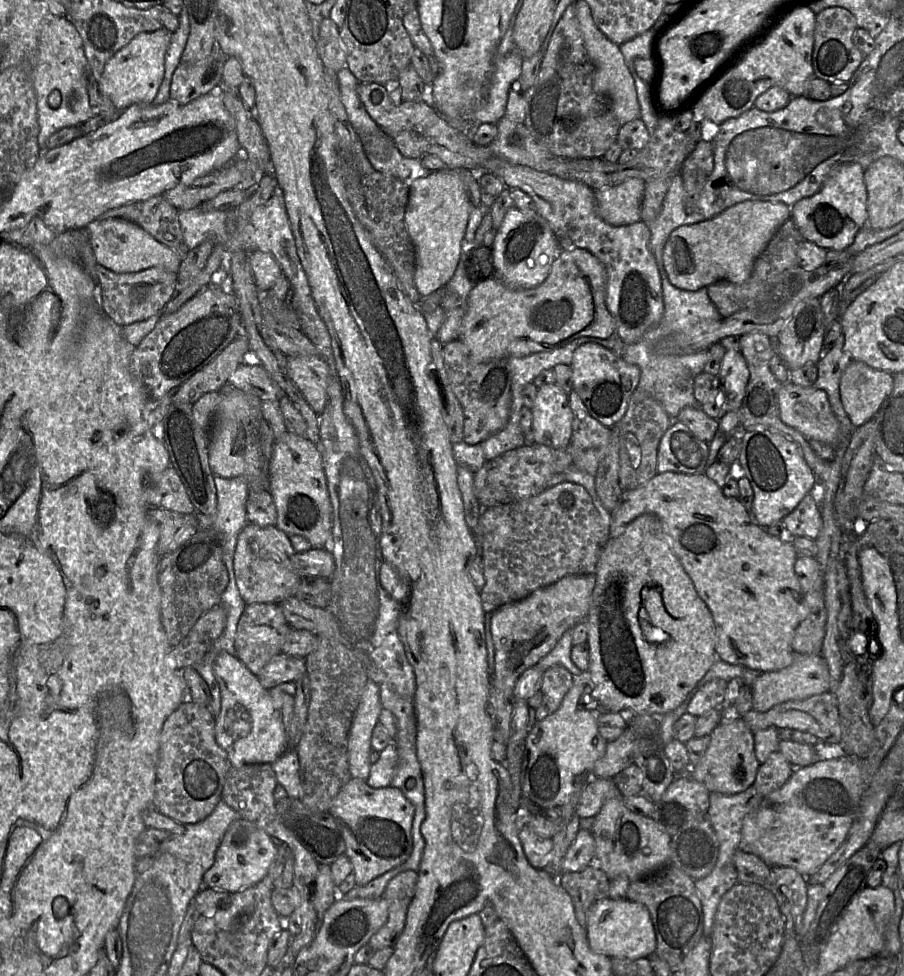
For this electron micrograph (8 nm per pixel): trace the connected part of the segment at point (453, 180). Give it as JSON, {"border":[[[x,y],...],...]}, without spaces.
{"border":[[[458,169],[432,171],[409,186],[405,211],[407,232],[415,246],[415,286],[422,297],[443,288],[452,278],[461,257],[469,220],[470,201]]]}

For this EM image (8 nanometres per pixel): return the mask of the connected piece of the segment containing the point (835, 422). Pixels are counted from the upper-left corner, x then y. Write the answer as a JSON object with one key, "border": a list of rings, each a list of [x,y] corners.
{"border":[[[788,381],[779,390],[779,411],[783,423],[794,428],[809,440],[835,447],[841,439],[840,422],[833,413],[827,393],[818,388],[805,388]]]}

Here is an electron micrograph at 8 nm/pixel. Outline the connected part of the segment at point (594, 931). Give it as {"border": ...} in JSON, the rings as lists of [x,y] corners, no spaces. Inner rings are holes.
{"border":[[[607,897],[595,902],[588,910],[585,930],[591,950],[610,958],[649,958],[656,952],[655,930],[647,908],[643,904],[634,902],[628,898],[615,900]]]}

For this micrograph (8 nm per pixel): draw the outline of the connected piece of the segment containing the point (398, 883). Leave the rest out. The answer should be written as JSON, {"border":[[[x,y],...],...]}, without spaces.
{"border":[[[406,870],[393,877],[381,895],[388,908],[386,923],[371,937],[368,944],[373,951],[394,947],[406,924],[409,904],[415,894],[418,874]]]}

